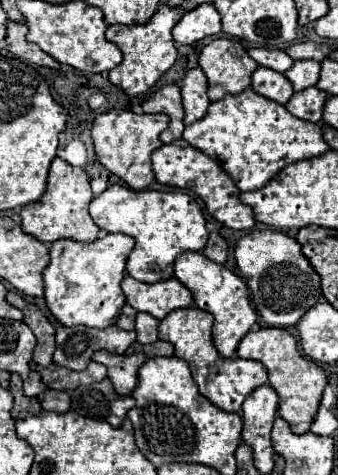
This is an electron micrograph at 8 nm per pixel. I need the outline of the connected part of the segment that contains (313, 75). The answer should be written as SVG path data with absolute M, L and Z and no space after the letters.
M301 59L301 61L295 61L293 67L285 73L287 79L291 81L293 89L295 91L301 91L301 89L307 89L307 87L313 87L319 79L319 71L321 71L321 65L317 61L311 61L311 59Z

